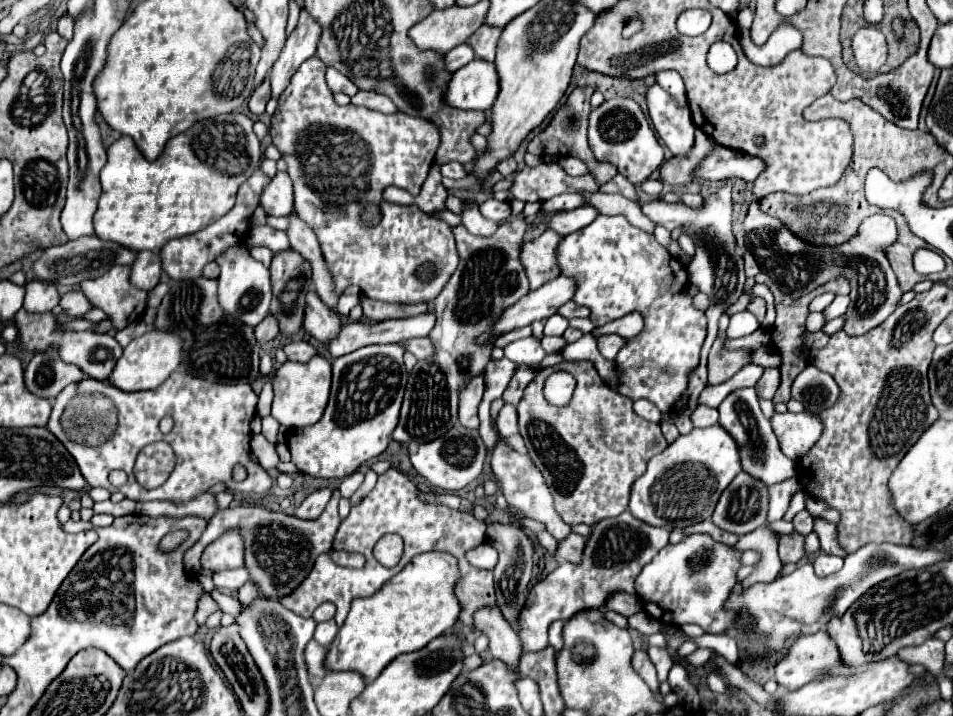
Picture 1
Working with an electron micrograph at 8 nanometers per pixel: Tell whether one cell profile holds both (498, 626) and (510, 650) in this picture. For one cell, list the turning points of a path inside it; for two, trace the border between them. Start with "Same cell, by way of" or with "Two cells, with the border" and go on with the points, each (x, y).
Same cell, by way of (507, 638)

